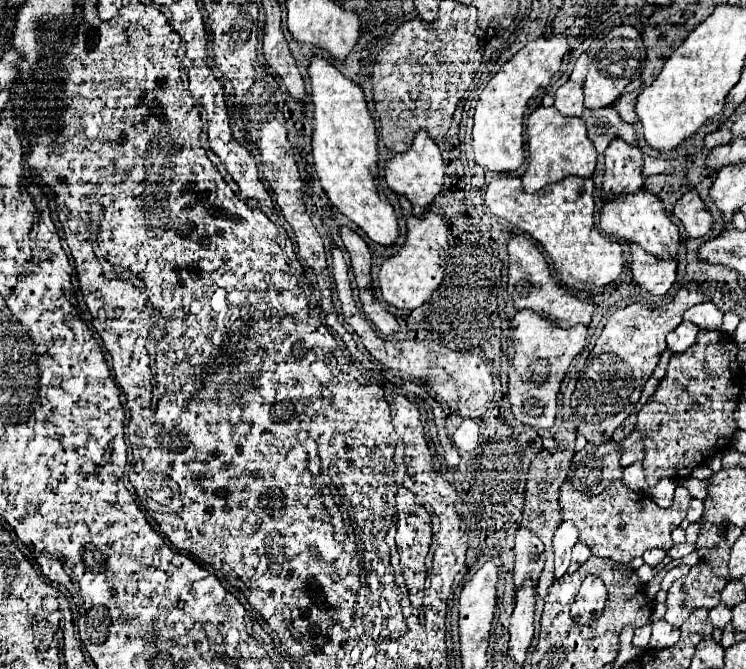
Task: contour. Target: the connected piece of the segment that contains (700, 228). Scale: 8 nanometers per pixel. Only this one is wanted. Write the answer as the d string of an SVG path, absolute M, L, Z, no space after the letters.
M695 191L685 193L677 201L673 215L681 219L689 237L705 237L713 227L713 217L709 215L703 199Z

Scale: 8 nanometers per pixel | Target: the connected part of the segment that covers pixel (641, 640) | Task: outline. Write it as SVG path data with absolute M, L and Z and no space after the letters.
M645 625L641 629L635 629L635 635L633 635L633 645L635 647L647 647L649 639L651 639L651 627L649 625Z

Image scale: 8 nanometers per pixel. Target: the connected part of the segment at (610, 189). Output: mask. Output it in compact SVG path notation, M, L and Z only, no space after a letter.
M615 137L605 151L605 177L603 177L603 199L613 195L633 193L643 187L643 155L635 145L629 145Z

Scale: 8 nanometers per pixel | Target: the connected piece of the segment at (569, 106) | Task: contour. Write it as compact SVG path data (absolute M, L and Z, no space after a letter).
M567 81L555 93L555 107L563 115L583 115L583 85Z

